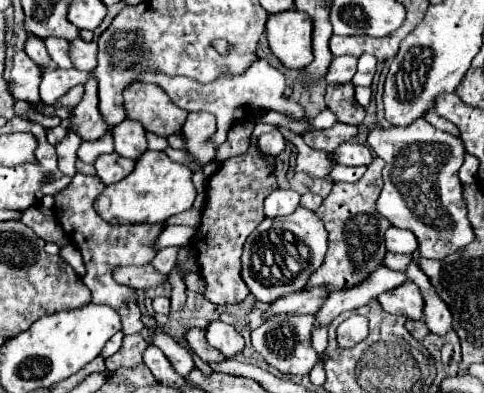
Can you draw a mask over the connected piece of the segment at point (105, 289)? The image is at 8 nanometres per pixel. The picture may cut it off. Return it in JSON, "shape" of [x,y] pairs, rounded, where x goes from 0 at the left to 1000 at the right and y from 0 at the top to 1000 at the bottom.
{"shape":[[[155,443],[143,473],[134,473],[126,489],[118,489],[110,539],[118,550],[122,575],[130,590],[147,606],[147,616],[163,631],[171,646],[180,697],[171,702],[171,718],[180,718],[180,733],[192,748],[192,774],[217,774],[246,794],[250,824],[254,824],[254,850],[275,850],[291,845],[300,830],[291,819],[291,794],[279,768],[279,738],[262,733],[254,723],[242,723],[229,707],[233,677],[267,677],[267,672],[308,672],[320,651],[316,636],[316,611],[329,601],[337,570],[283,570],[283,575],[246,575],[246,570],[225,570],[213,555],[205,555],[192,534],[192,509],[200,494],[217,478],[217,468],[200,448],[176,448],[176,443]]]}

